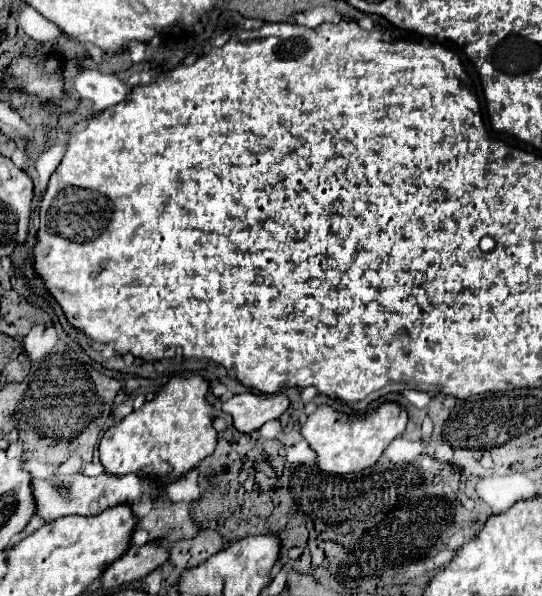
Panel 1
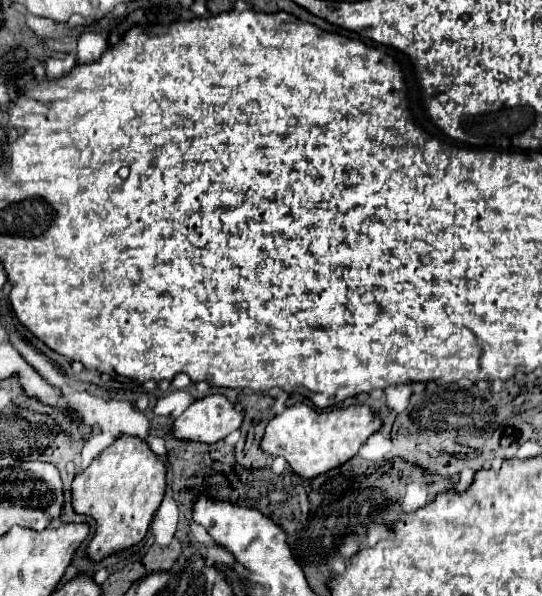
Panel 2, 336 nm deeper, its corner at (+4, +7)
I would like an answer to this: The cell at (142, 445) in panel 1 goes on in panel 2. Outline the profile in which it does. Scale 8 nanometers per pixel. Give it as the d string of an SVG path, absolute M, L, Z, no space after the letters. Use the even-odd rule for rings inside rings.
M120 435L106 447L72 483L72 503L76 513L90 513L98 527L86 555L92 561L126 549L144 539L148 525L162 503L166 491L166 463L148 447L146 441Z

